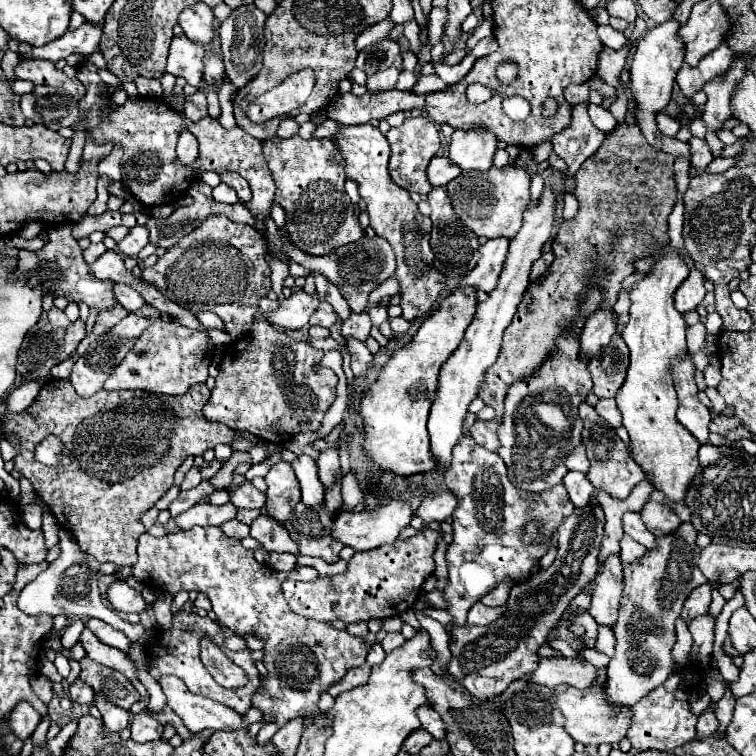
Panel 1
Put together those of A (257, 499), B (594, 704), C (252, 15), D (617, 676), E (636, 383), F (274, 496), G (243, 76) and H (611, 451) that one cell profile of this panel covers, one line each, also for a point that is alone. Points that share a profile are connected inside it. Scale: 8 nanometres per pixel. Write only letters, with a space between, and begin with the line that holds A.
A
B
C G
D
E
F
H

